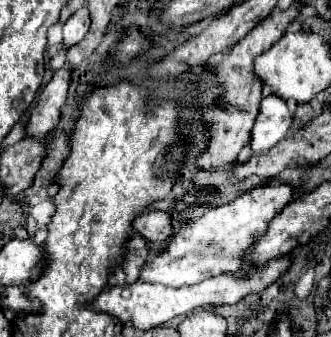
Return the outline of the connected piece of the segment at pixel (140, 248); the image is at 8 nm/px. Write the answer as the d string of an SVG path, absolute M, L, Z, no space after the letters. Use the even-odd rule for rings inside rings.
M135 232L135 236L129 238L129 242L125 242L125 248L127 248L127 256L121 264L123 272L127 274L127 282L135 282L139 278L139 268L145 264L147 256L149 256L149 248L147 248L147 242Z

